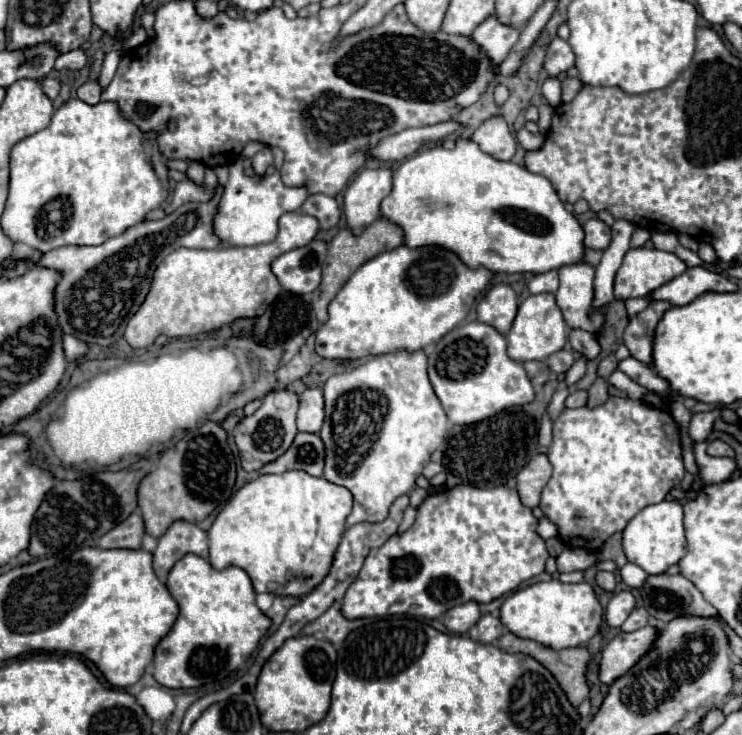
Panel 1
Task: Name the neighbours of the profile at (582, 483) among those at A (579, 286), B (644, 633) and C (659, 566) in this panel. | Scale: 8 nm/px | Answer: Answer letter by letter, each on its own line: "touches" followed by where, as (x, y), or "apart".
A: apart
B: apart
C: touches (642, 509)

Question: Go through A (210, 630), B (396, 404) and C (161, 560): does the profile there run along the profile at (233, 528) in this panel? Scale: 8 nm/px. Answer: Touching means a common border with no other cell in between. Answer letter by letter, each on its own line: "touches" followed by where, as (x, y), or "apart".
A: touches (237, 567)
B: touches (348, 490)
C: touches (207, 543)

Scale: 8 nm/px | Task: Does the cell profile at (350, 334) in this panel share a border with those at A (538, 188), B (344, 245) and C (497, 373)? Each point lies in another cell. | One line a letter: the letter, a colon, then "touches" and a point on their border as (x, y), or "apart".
A: touches (453, 253)
B: touches (351, 275)
C: touches (445, 334)

